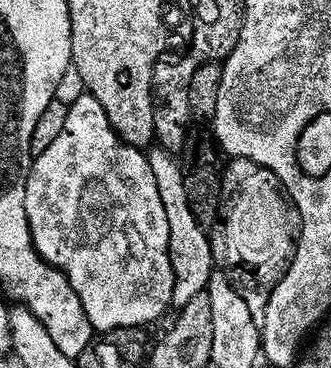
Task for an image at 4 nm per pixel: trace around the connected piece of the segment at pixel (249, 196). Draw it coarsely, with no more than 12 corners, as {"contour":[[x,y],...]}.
{"contour":[[230,159],[216,267],[265,323],[301,215],[276,174]]}

